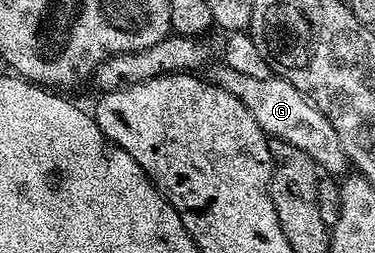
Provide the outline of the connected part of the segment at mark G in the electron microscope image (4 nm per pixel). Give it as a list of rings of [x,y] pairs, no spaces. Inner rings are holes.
[[[226,63],[217,64],[212,76],[210,75],[211,83],[226,90],[226,94],[234,94],[234,98],[238,98],[238,102],[242,102],[242,106],[246,106],[246,110],[254,114],[254,122],[258,122],[265,136],[273,140],[290,142],[290,146],[298,146],[298,150],[310,154],[310,158],[317,166],[323,171],[324,168],[328,171],[325,173],[336,174],[332,172],[345,171],[344,147],[338,134],[334,134],[334,126],[330,126],[328,119],[293,84],[275,74],[265,80],[249,78],[238,70],[230,70],[230,66]]]

